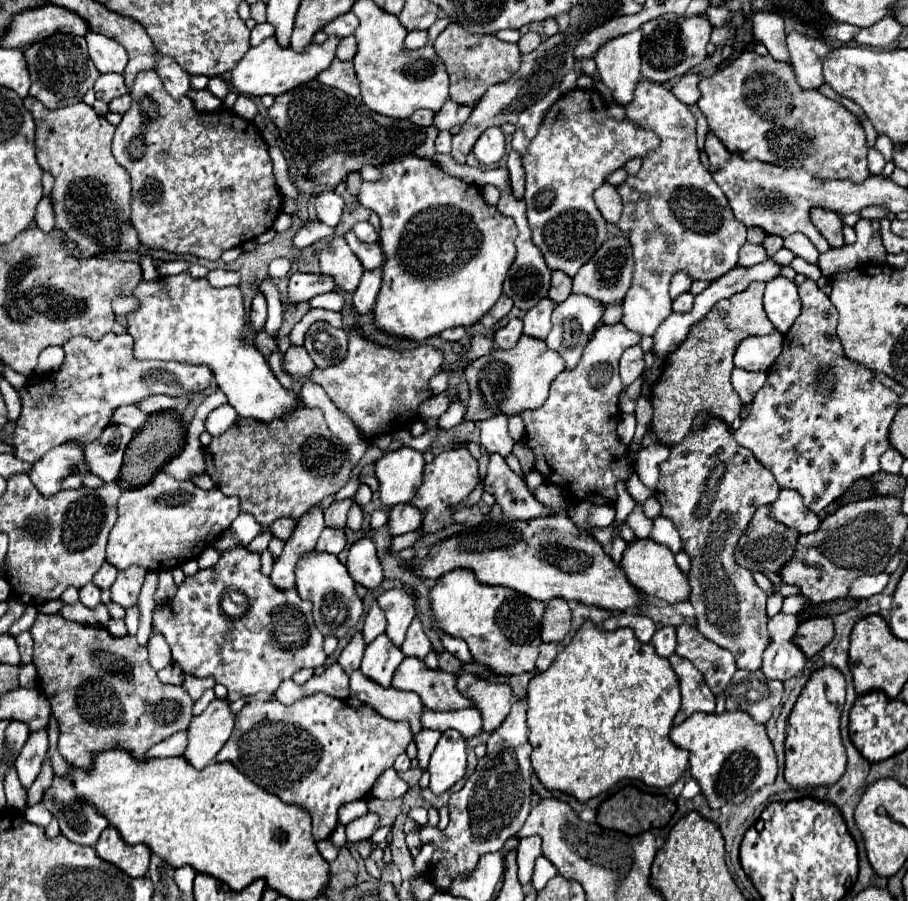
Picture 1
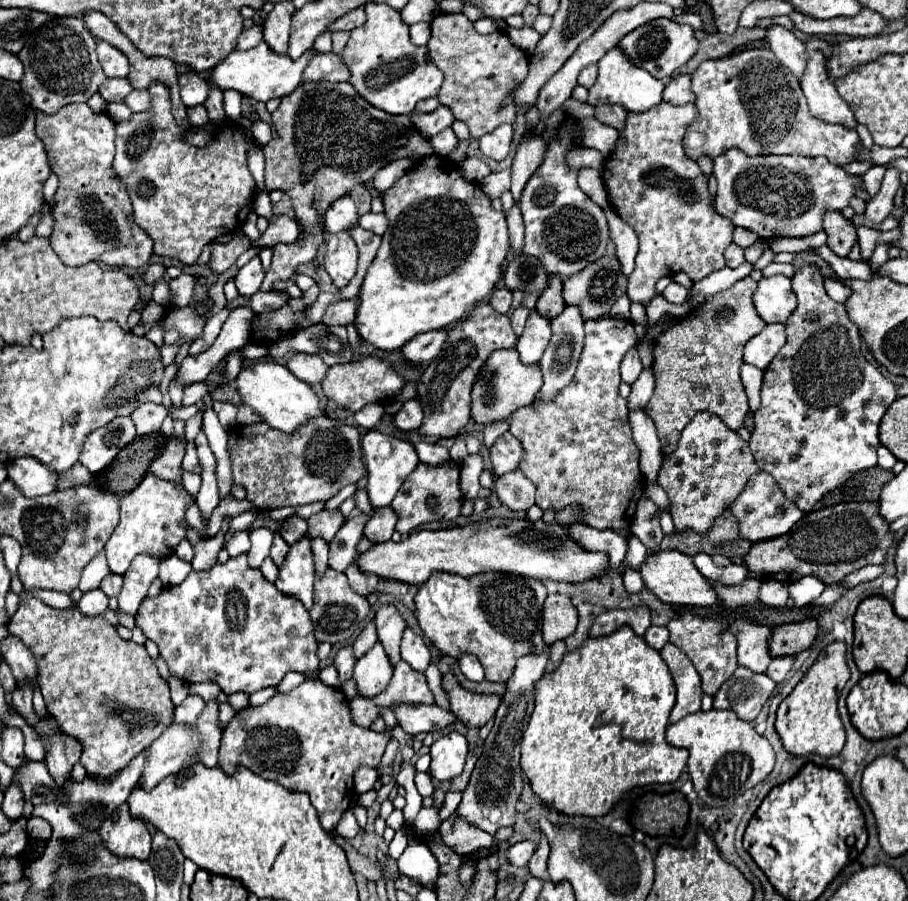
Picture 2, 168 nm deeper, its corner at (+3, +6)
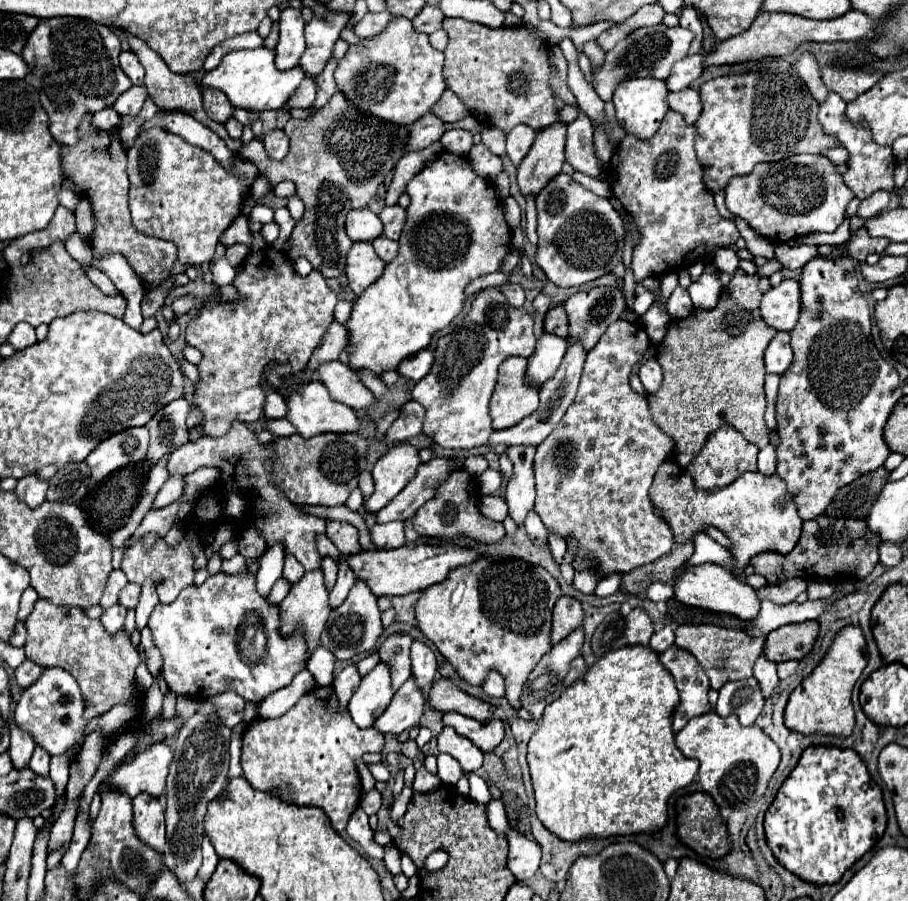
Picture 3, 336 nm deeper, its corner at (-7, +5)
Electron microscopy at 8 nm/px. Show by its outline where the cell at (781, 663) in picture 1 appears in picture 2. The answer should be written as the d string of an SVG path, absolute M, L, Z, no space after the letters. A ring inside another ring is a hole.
M776 657L776 659L772 659L766 675L768 675L772 681L780 683L780 681L784 681L784 677L788 675L788 671L792 669L792 663L794 663L794 657Z

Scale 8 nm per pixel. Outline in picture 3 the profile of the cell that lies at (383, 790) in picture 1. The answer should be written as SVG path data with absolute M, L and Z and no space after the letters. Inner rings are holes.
M372 788L370 792L366 792L362 798L362 802L360 802L360 808L362 808L368 816L376 814L376 812L380 810L380 806L382 806L382 794L380 794L376 788Z

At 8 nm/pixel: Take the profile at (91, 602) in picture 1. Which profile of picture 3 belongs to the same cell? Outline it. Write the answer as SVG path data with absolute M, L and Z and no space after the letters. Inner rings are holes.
M114 604L114 606L104 610L104 614L100 616L100 622L104 624L104 628L110 634L114 634L114 632L118 632L124 626L124 618L126 618L126 608L120 606L120 604Z

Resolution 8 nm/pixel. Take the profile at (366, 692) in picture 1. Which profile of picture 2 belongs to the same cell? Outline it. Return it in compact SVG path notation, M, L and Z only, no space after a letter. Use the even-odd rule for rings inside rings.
M400 705L400 707L394 707L394 713L400 727L410 735L442 731L444 727L456 721L456 717L450 711L438 705L408 705L408 707Z

